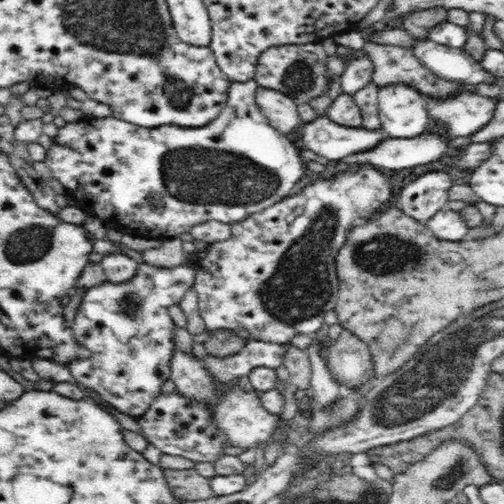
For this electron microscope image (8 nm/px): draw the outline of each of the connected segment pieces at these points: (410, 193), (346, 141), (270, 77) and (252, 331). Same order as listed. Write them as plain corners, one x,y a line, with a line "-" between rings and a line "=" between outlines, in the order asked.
448,169
426,172
408,182
400,192
402,211
416,221
426,222
450,202
447,192
453,185
=
326,116
304,123
301,130
304,146
328,160
340,160
373,150
389,138
382,129
342,126
=
321,43
272,46
260,54
254,80
257,86
286,94
297,103
310,103
329,91
331,76
326,68
327,55
=
372,165
346,166
342,170
334,170
332,174
336,174
336,176
332,176
332,178
316,178
316,180
313,178
311,183
305,186
300,192
289,197
284,197
280,202
275,202
273,206
266,208
266,210
250,214
250,218
246,218
242,222
234,222
234,224
230,225
231,235
228,239
209,244
204,258
199,258
196,262
198,270
196,271
195,281
192,286
197,294
199,313
204,319
206,330
226,328
235,331
236,329
244,329
244,331
248,331
250,340
284,344
289,343
297,334
313,336
315,332
318,332
322,328
322,325
325,324
324,315
328,311
334,311
334,307
339,299
339,280
335,258
336,254
340,252
340,248
344,246
348,232
355,228
354,220
357,218
366,219
372,216
392,196
392,182
390,182
390,178
386,178
380,172
380,169
372,167

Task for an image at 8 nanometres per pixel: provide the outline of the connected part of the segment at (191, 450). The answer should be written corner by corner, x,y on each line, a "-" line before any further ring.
179,392
160,393
152,400
150,408
138,418
142,434
164,454
176,455
192,460
195,463
211,462
219,459
227,447
226,435
213,426
211,410
203,404
191,402

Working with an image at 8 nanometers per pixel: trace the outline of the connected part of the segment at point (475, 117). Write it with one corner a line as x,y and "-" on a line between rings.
458,93
446,99
432,99
424,94
428,115
433,120
438,120
441,126
449,130
453,138
468,137
479,132
490,123
496,111
497,101
476,93

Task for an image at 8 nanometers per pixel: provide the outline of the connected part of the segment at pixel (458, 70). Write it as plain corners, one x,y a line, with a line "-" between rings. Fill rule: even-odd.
417,39
412,53
432,74
457,84
490,84
497,78
463,49
444,46
428,39

